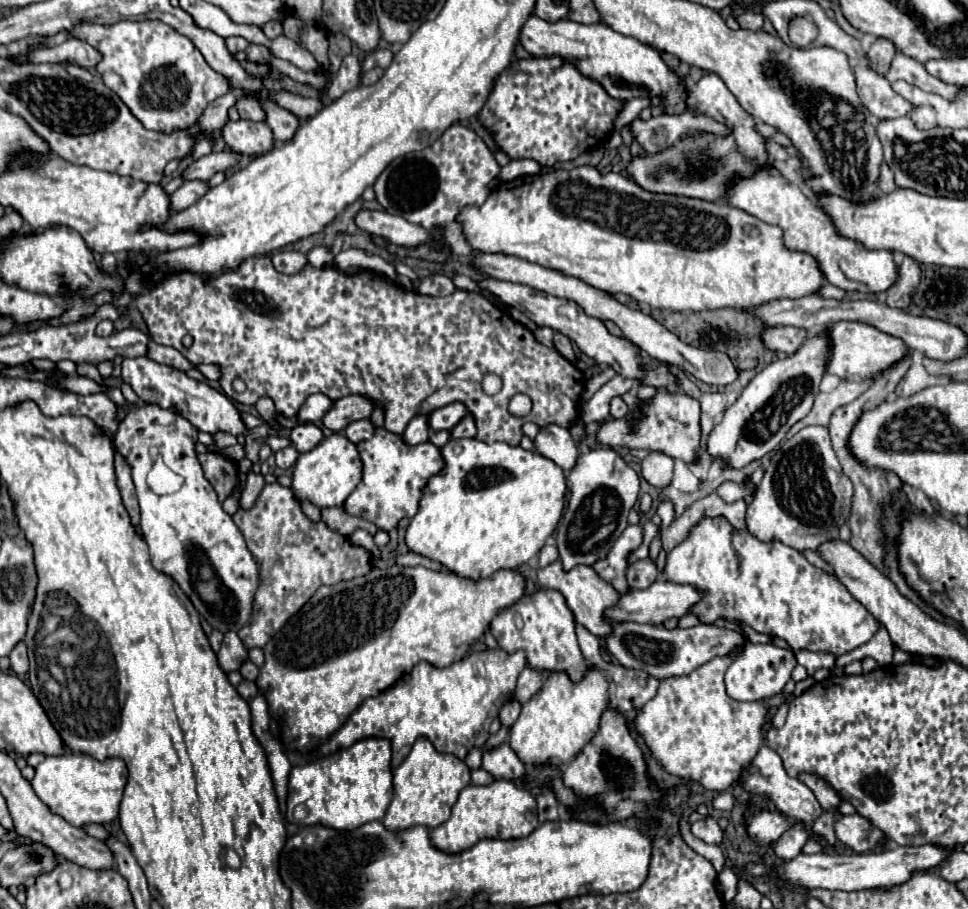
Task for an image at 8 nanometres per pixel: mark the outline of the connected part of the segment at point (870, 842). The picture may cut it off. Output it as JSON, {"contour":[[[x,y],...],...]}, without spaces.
{"contour":[[[840,811],[834,813],[834,831],[836,837],[846,843],[848,847],[852,847],[856,853],[864,853],[868,849],[878,847],[880,843],[886,847],[886,837],[884,833],[874,827],[870,821],[866,821],[864,817],[860,817],[858,813],[846,817]]]}

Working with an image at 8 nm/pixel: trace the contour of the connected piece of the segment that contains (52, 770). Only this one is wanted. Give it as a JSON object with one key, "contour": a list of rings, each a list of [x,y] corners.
{"contour":[[[66,753],[60,757],[46,757],[36,767],[36,775],[30,785],[54,815],[60,815],[74,827],[82,829],[88,823],[110,823],[118,817],[126,777],[128,769],[120,759],[96,761],[84,753]]]}

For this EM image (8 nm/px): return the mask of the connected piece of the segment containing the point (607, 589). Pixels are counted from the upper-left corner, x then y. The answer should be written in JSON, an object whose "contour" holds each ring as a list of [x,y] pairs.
{"contour":[[[560,561],[538,569],[538,583],[544,589],[556,589],[566,597],[568,607],[572,609],[576,621],[584,625],[592,635],[596,635],[600,641],[606,641],[608,635],[612,635],[612,627],[616,623],[604,623],[604,607],[612,607],[616,603],[616,595],[620,595],[608,581],[604,581],[592,567],[574,567],[572,571],[564,571]]]}

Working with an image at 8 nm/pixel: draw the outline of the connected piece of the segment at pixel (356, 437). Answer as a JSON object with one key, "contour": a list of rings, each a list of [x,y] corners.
{"contour":[[[364,419],[364,421],[354,421],[354,423],[350,423],[350,425],[346,427],[346,431],[344,431],[344,435],[346,435],[352,443],[360,443],[360,441],[364,441],[364,439],[370,439],[372,433],[374,433],[374,427],[372,427],[372,423],[370,423],[368,419]]]}

